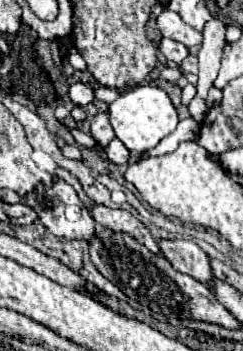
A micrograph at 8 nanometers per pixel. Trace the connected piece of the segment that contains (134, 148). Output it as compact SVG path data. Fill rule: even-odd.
M137 84L125 90L113 104L109 104L109 120L115 130L115 136L131 150L131 152L147 152L155 148L161 138L171 134L177 128L179 116L169 98L169 94L151 84Z

